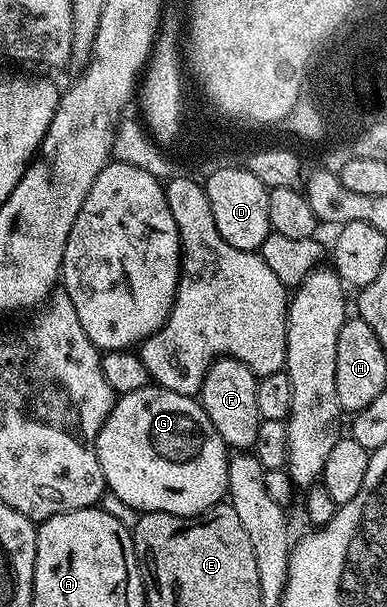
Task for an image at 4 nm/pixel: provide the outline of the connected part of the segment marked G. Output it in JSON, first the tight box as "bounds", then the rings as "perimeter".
{"bounds":[96,384,229,518],"perimeter":[[[150,384],[141,390],[135,390],[129,394],[121,394],[112,403],[112,411],[108,414],[108,418],[102,424],[102,428],[96,437],[96,455],[100,461],[100,467],[104,473],[104,485],[114,495],[118,496],[118,500],[126,500],[126,504],[130,504],[130,508],[147,512],[170,512],[174,516],[182,516],[189,518],[195,514],[200,514],[204,510],[217,505],[218,500],[223,499],[226,494],[226,459],[229,457],[229,447],[225,446],[220,433],[214,428],[214,424],[210,420],[210,416],[206,416],[204,407],[200,405],[195,397],[179,394],[178,392],[170,392],[163,390],[162,387]]]}

